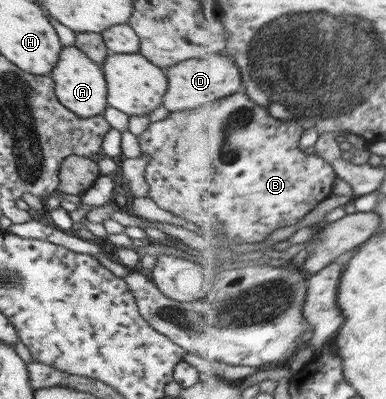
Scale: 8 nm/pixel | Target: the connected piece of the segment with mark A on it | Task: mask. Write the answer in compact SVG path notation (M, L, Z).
M75 46L63 47L60 50L58 61L50 70L51 79L54 81L54 92L58 102L70 110L78 119L91 118L103 115L106 108L106 80L104 80L101 66L94 64Z

